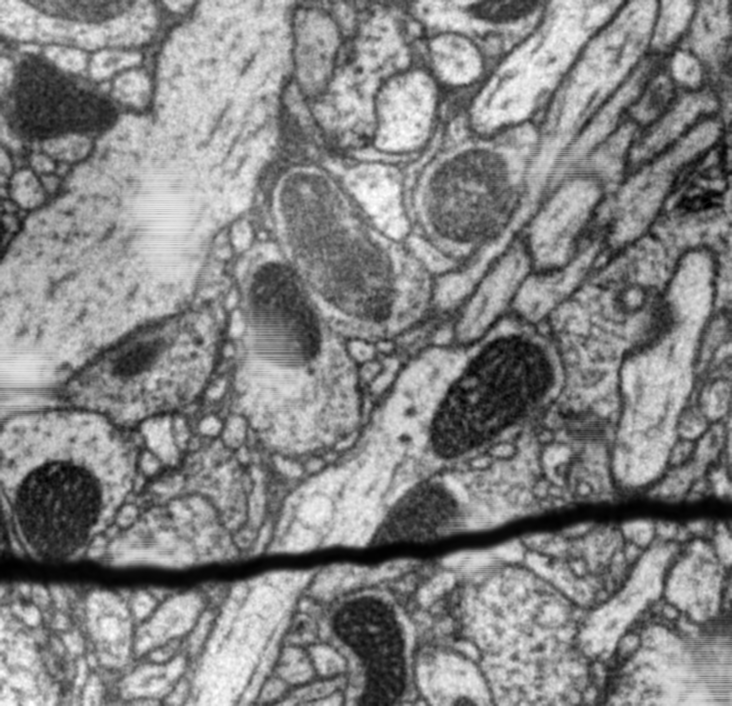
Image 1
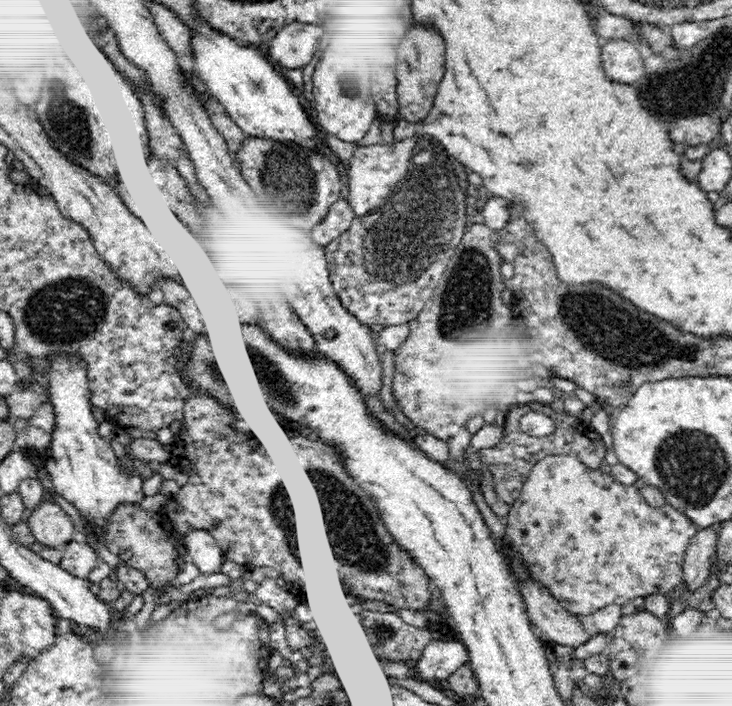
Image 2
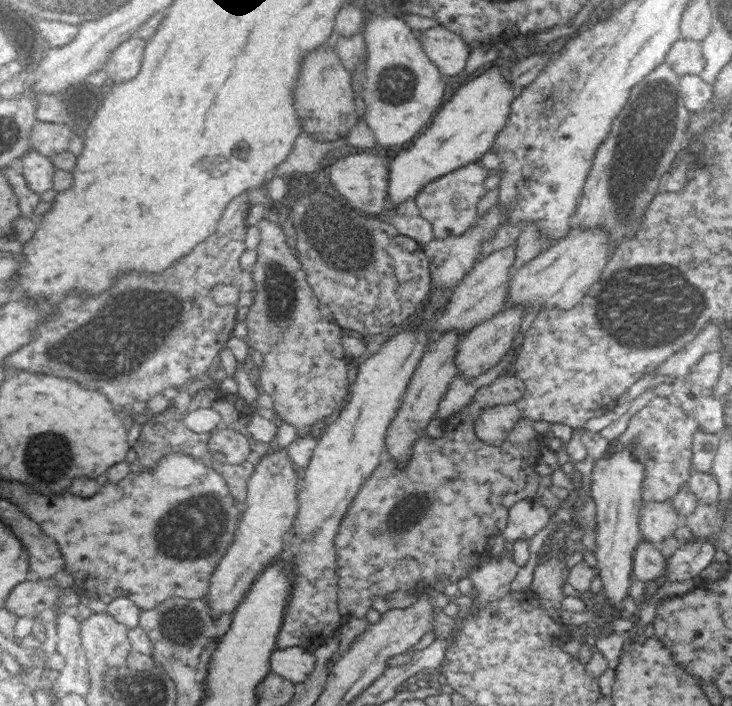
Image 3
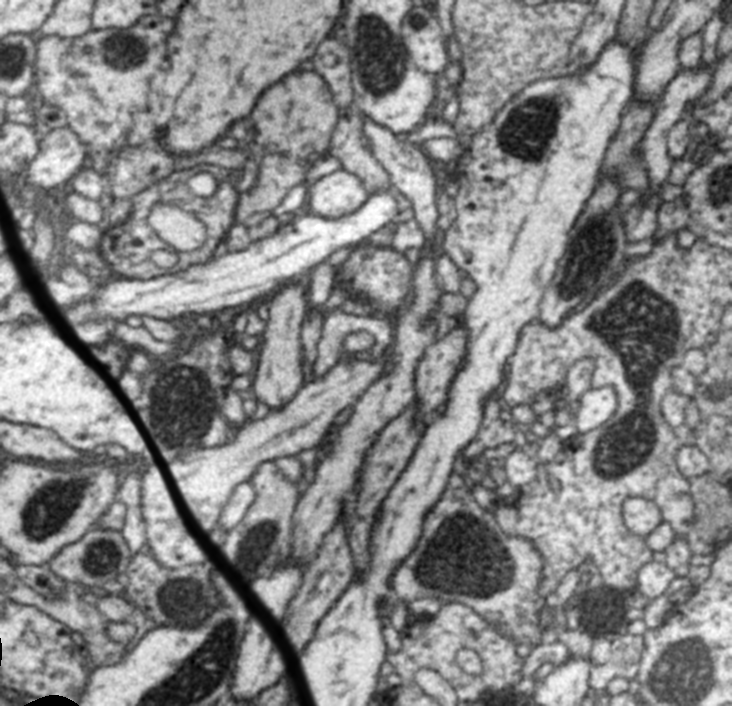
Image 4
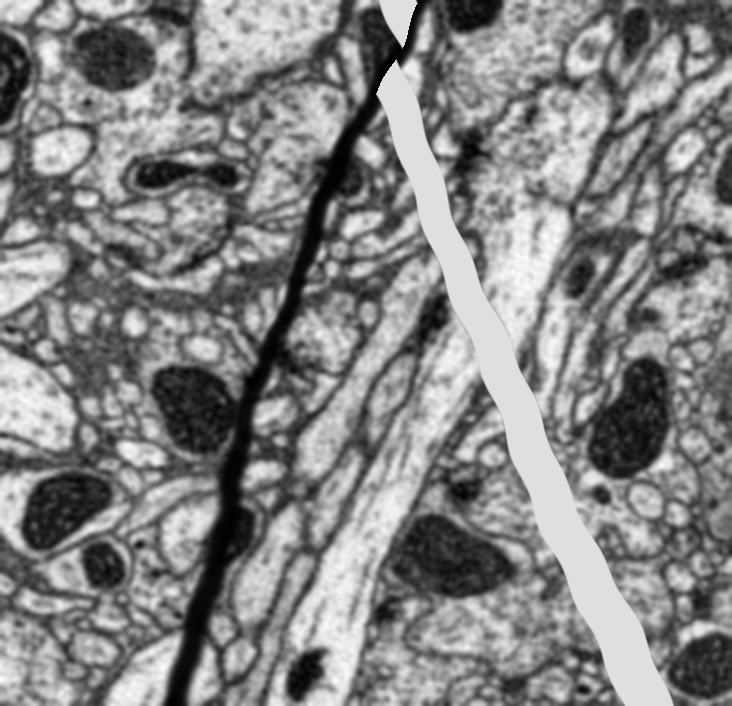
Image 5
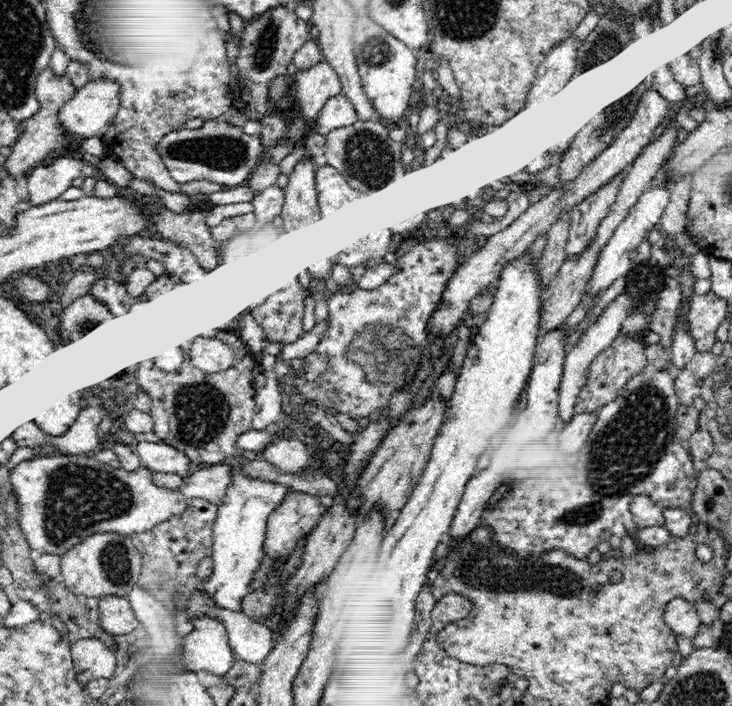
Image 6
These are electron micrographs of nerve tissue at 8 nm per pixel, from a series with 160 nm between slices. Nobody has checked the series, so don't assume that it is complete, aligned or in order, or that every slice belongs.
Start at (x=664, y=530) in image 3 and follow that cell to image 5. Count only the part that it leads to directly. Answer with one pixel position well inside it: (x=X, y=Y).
(x=647, y=500)

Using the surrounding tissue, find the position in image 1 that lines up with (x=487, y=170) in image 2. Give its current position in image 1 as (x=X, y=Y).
(x=256, y=182)

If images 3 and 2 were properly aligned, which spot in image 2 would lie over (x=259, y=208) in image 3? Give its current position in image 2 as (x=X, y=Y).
(x=484, y=203)

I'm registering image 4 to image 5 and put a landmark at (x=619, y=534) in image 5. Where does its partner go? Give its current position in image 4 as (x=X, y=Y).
(x=603, y=546)

